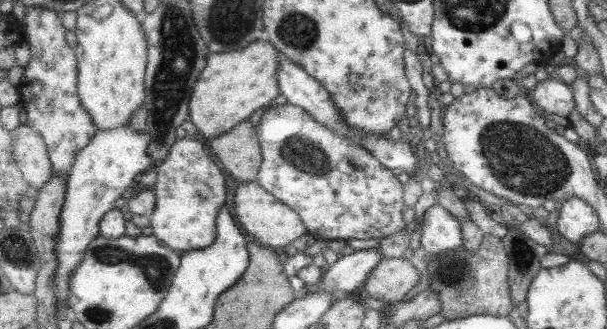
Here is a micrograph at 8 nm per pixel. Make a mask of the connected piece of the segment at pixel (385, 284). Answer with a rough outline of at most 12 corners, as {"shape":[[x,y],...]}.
{"shape":[[385,257],[365,294],[400,303],[420,284],[404,257]]}

